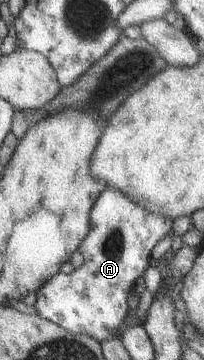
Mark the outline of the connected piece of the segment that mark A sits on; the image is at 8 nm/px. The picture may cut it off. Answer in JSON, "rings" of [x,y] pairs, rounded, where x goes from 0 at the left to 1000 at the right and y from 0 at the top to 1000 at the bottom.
{"rings":[[[525,519],[485,544],[461,578],[441,583],[441,644],[382,683],[382,697],[412,711],[407,733],[343,761],[279,758],[221,794],[181,806],[181,839],[167,850],[186,872],[353,925],[441,933],[485,950],[549,942],[554,922],[583,911],[583,900],[632,867],[623,828],[652,806],[642,794],[721,750],[750,683],[799,656],[819,656],[843,639],[843,622],[838,608],[691,575],[603,531]]]}

